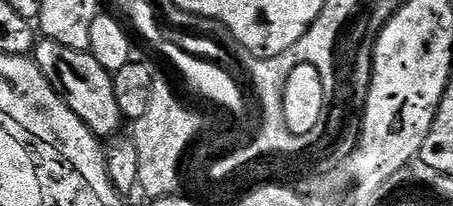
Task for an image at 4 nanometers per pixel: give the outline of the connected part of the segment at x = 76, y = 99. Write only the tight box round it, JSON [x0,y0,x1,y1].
[33,38,125,138]

